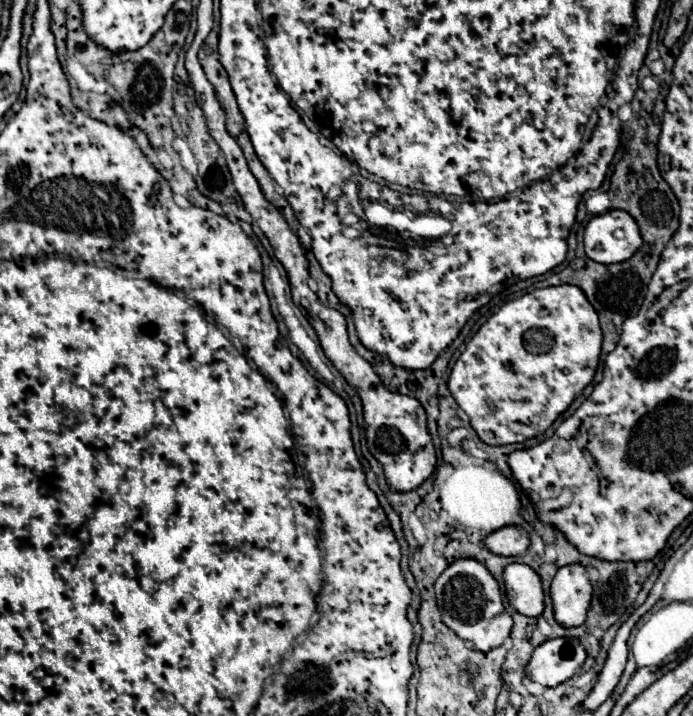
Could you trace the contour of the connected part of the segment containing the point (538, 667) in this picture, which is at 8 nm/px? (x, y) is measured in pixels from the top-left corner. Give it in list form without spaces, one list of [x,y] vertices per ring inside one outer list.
[[[550,638],[534,650],[528,662],[528,674],[530,680],[542,686],[556,686],[576,676],[584,660],[586,648],[578,638]]]

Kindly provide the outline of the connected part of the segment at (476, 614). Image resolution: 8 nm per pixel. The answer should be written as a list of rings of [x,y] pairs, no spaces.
[[[472,558],[456,560],[450,564],[436,580],[436,600],[442,612],[442,620],[448,628],[452,628],[462,640],[470,640],[478,650],[488,652],[504,644],[512,630],[512,616],[504,610],[500,586],[496,578],[488,572],[484,564]]]

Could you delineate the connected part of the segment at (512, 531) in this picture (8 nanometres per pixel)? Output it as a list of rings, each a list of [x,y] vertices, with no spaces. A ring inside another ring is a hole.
[[[518,526],[500,528],[486,538],[486,548],[500,556],[518,556],[528,546],[530,546],[530,538]]]

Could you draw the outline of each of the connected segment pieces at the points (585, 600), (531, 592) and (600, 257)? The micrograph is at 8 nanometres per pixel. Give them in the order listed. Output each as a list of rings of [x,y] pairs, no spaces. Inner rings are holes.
[[[568,564],[558,568],[550,596],[554,604],[554,616],[562,626],[580,626],[586,622],[586,612],[592,600],[592,584],[582,564]]]
[[[508,564],[504,586],[510,604],[524,616],[538,618],[544,612],[544,588],[540,576],[528,564]]]
[[[608,210],[588,222],[583,243],[586,256],[609,265],[632,258],[632,254],[642,246],[642,238],[628,212]]]

